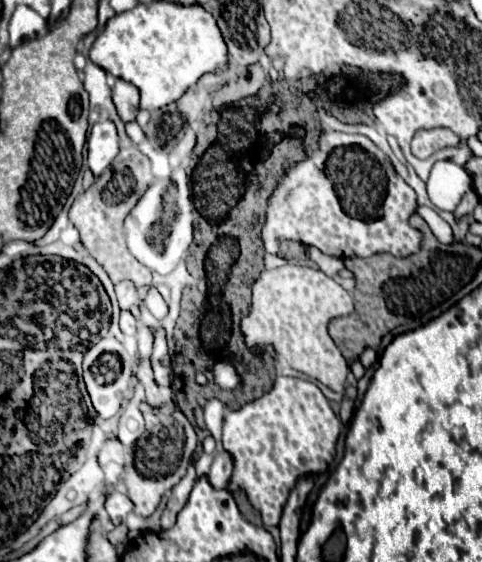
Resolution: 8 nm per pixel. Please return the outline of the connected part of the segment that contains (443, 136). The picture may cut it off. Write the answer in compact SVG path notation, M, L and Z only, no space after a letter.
M430 129L430 131L418 131L412 139L412 153L418 159L426 159L432 155L432 151L438 151L446 145L458 145L458 137L446 129L446 131L438 131L438 129Z

